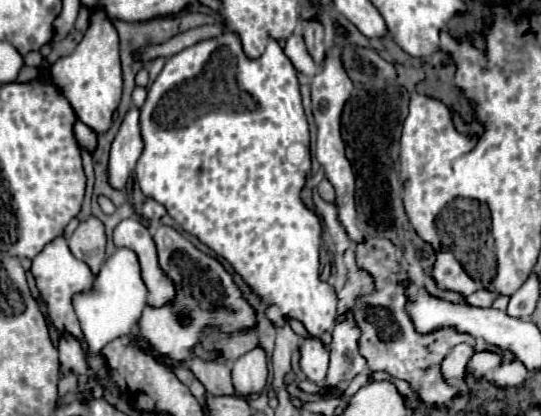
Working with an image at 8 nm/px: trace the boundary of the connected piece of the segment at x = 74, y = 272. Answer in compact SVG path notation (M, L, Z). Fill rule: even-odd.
M57 236L53 242L49 242L45 246L45 250L41 254L37 254L33 258L33 266L31 266L31 272L35 276L35 282L37 282L37 288L41 292L41 298L45 300L47 304L47 312L49 312L49 318L53 322L53 326L63 332L63 334L73 334L77 338L81 338L81 328L79 328L79 320L73 312L73 304L71 304L71 296L75 292L83 292L83 290L89 290L91 284L93 284L93 272L89 270L89 266L81 260L77 260L69 246L67 246L67 240L63 236Z

